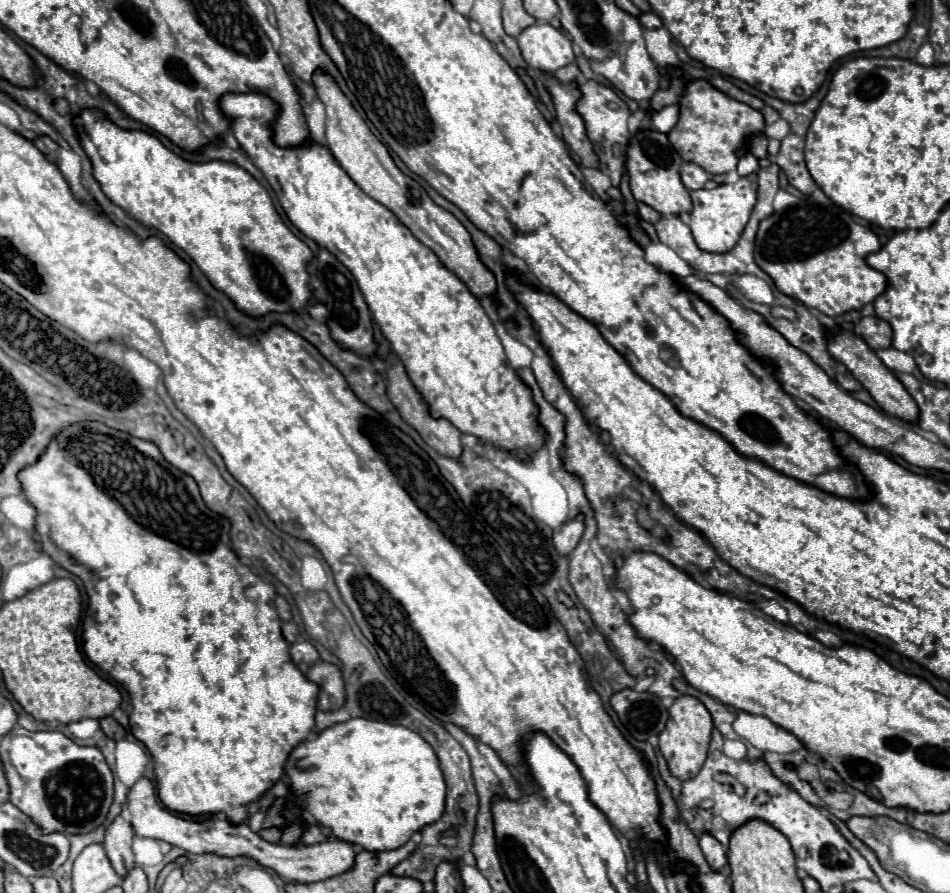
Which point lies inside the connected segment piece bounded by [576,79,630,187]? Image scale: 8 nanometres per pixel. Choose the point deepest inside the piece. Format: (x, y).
(607, 127)

